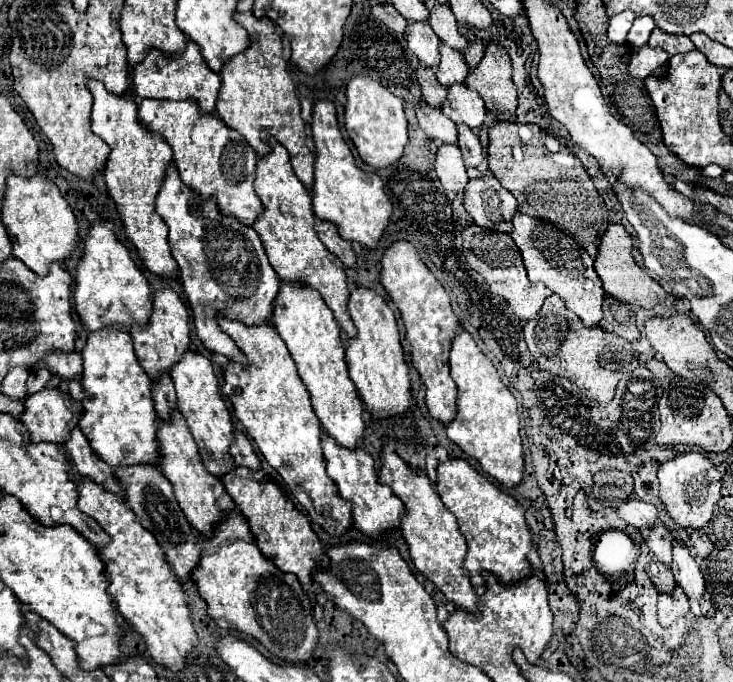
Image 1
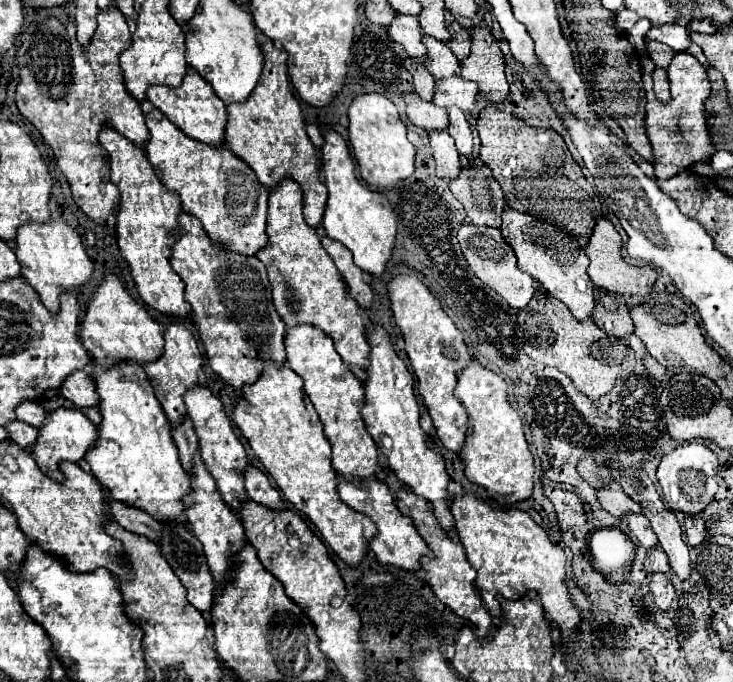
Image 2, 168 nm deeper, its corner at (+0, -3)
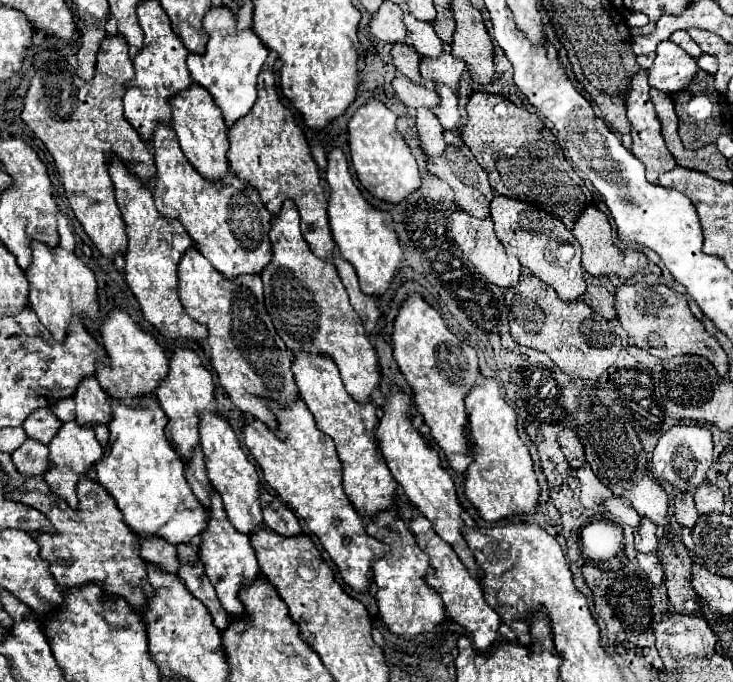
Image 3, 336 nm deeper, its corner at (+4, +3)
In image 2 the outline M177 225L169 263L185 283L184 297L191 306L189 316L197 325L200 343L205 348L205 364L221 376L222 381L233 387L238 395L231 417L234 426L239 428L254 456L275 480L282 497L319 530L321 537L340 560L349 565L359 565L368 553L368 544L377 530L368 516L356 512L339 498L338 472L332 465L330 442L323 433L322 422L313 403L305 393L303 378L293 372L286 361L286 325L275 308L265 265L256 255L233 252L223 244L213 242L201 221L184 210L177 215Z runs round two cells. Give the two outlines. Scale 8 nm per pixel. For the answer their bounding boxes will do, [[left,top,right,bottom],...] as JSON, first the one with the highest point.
[[169,210,286,394],[231,361,377,565]]

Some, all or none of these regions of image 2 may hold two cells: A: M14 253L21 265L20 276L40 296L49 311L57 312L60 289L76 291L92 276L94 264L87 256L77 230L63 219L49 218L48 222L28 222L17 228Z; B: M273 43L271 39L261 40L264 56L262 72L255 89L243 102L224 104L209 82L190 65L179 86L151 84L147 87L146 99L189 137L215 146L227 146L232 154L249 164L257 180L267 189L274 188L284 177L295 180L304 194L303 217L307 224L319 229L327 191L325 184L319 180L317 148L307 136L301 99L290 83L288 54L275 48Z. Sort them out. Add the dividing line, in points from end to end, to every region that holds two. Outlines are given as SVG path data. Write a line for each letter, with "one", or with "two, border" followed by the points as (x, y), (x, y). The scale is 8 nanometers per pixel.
A: one
B: two, border (226, 105), (225, 124), (223, 143)

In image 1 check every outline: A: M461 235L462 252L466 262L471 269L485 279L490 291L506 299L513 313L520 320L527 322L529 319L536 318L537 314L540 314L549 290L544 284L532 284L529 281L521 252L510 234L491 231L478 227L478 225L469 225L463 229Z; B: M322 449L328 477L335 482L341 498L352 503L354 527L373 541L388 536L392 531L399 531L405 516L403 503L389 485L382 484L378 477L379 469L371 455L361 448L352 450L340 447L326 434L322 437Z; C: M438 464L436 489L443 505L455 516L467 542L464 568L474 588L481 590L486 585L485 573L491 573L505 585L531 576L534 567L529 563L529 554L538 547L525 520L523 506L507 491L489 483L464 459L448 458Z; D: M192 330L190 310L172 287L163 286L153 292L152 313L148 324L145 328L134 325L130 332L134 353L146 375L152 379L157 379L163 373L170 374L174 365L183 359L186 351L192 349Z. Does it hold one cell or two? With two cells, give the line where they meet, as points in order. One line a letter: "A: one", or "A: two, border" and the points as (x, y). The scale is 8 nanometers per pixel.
A: one
B: one
C: one
D: one

